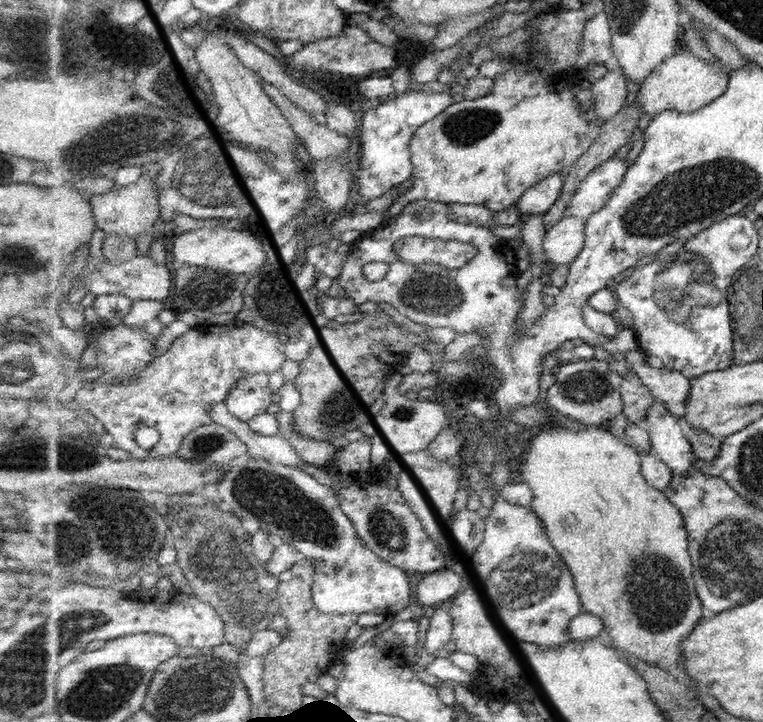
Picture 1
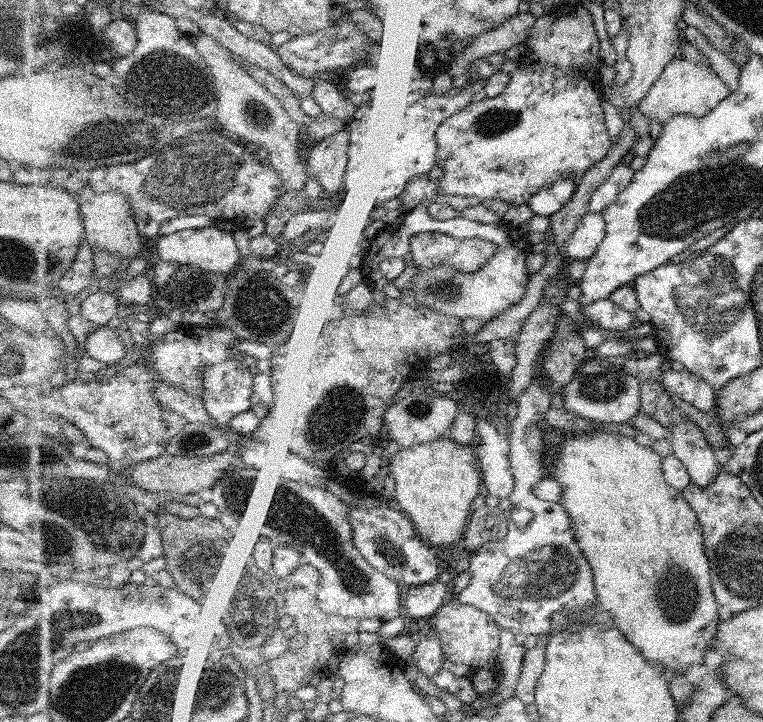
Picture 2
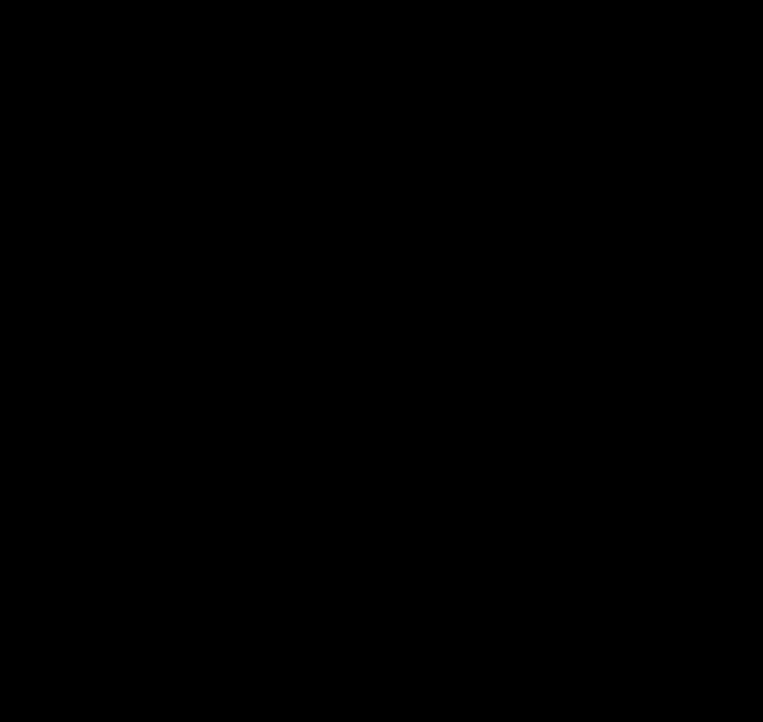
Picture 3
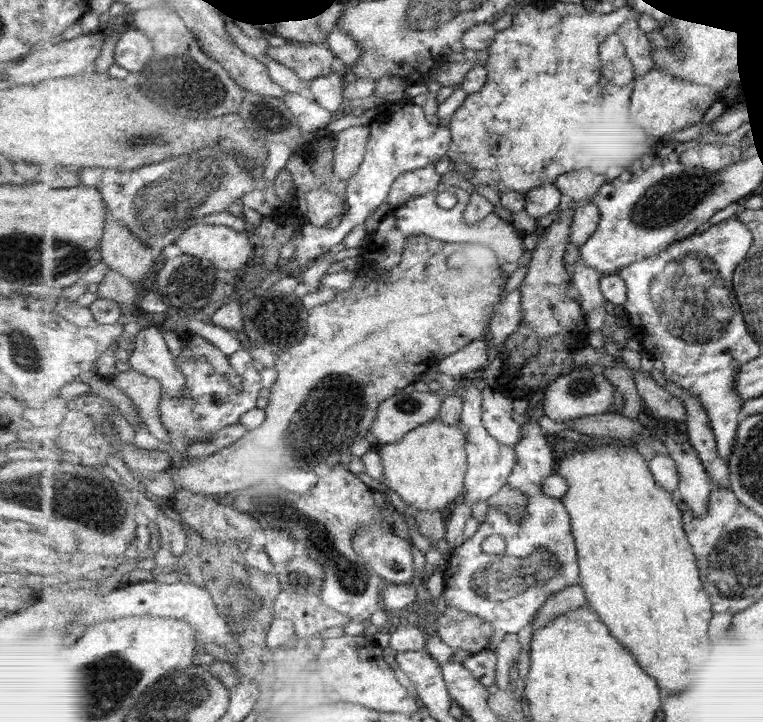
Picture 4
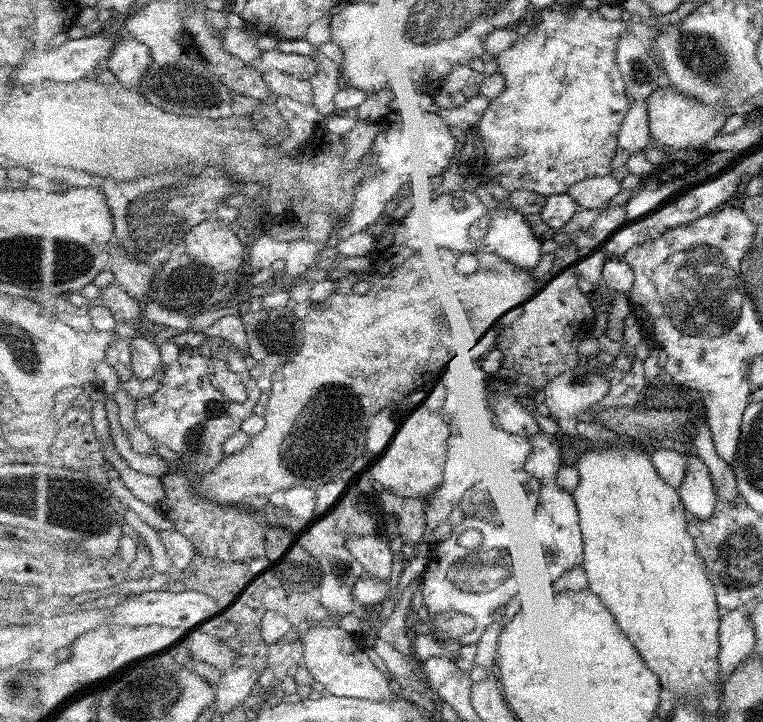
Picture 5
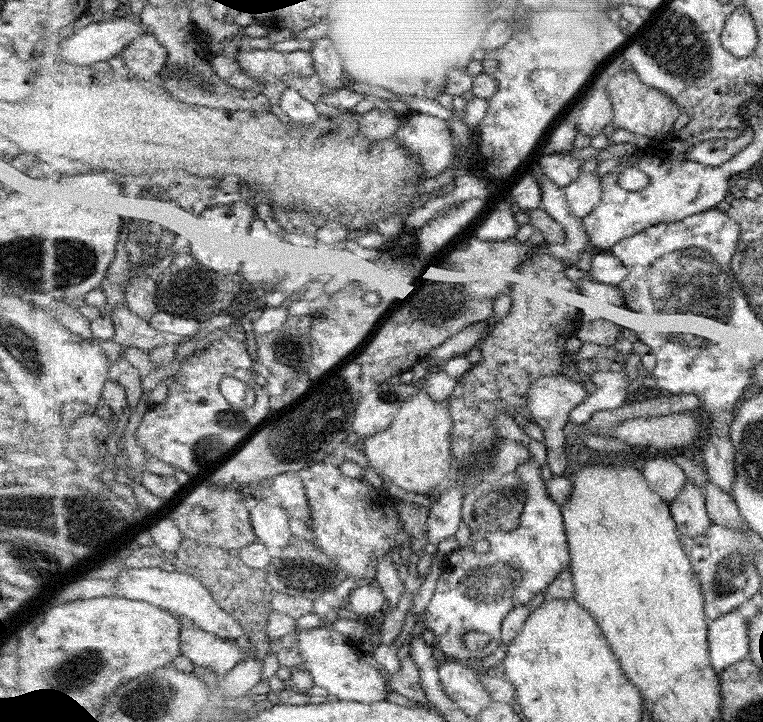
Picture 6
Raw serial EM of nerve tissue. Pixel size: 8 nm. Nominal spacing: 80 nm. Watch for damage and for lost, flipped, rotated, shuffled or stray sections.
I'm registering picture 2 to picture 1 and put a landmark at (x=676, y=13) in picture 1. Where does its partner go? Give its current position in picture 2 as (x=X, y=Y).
(x=682, y=13)

